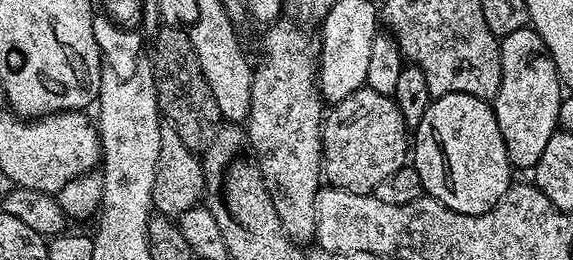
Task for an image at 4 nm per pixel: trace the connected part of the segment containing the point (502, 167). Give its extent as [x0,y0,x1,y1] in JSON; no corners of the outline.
[412,93,512,215]

